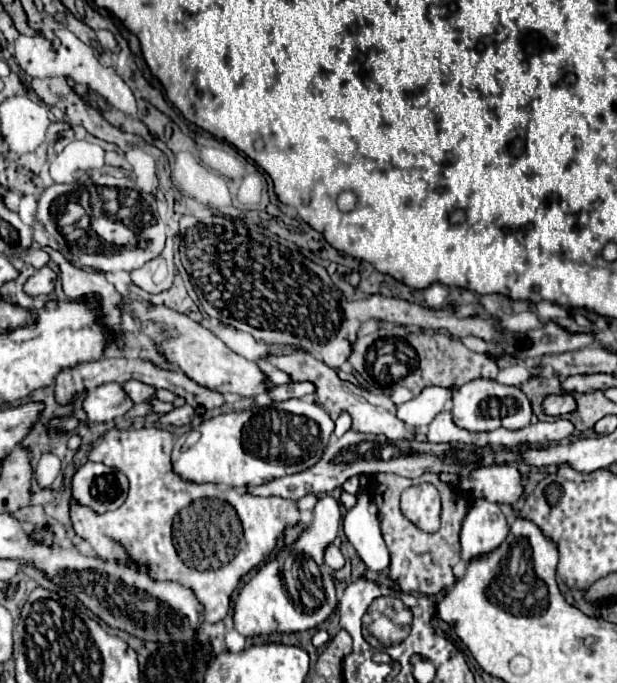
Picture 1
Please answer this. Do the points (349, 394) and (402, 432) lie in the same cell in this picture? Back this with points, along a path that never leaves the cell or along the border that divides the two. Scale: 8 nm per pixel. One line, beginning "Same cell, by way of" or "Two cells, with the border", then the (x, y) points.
Same cell, by way of (375, 418)

